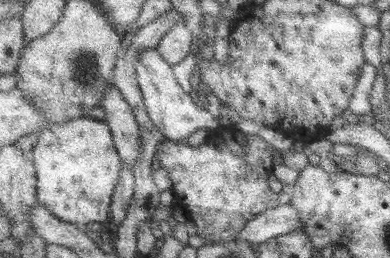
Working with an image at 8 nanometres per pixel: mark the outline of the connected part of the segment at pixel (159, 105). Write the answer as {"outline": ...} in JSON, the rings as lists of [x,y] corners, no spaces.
{"outline":[[[150,48],[137,57],[137,72],[146,103],[154,123],[171,141],[187,140],[197,130],[219,128],[219,118],[206,107],[199,106],[191,93],[185,92],[175,76],[175,68],[160,54],[158,49]]]}

